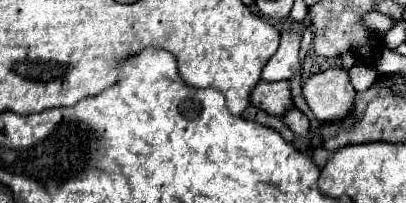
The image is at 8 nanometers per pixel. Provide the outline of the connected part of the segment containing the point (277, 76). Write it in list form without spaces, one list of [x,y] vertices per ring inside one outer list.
[[[289,18],[281,20],[279,50],[265,64],[261,72],[261,80],[265,82],[289,80],[299,68],[299,44],[301,44],[301,28],[293,24]]]

